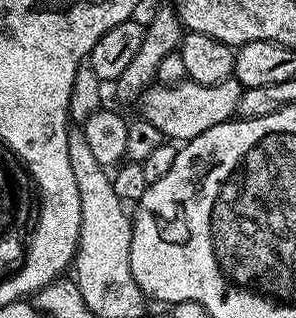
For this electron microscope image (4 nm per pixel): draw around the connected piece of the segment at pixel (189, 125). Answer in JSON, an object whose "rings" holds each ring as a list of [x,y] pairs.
{"rings":[[[233,77],[216,85],[200,85],[189,81],[151,85],[140,96],[140,115],[141,118],[152,121],[152,125],[156,125],[156,129],[160,129],[167,140],[189,141],[212,129],[212,125],[229,123],[235,118],[243,90],[242,84]]]}

